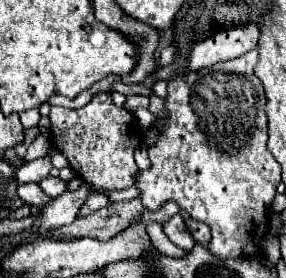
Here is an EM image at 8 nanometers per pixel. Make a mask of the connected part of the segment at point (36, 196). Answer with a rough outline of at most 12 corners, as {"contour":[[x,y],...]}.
{"contour":[[37,184],[17,186],[17,194],[25,204],[43,206],[47,194]]}

